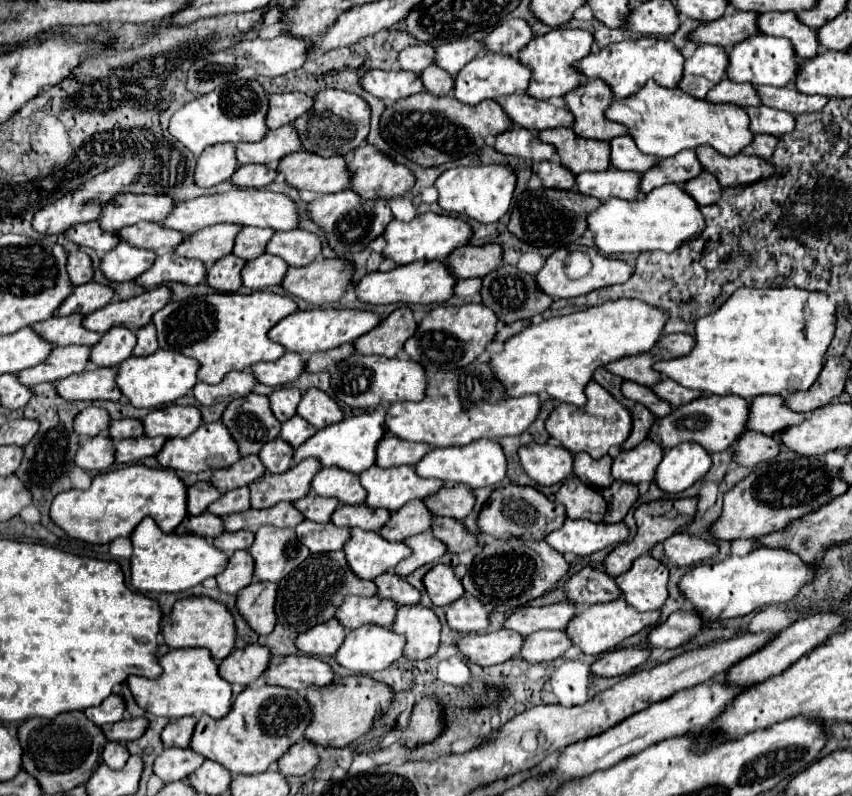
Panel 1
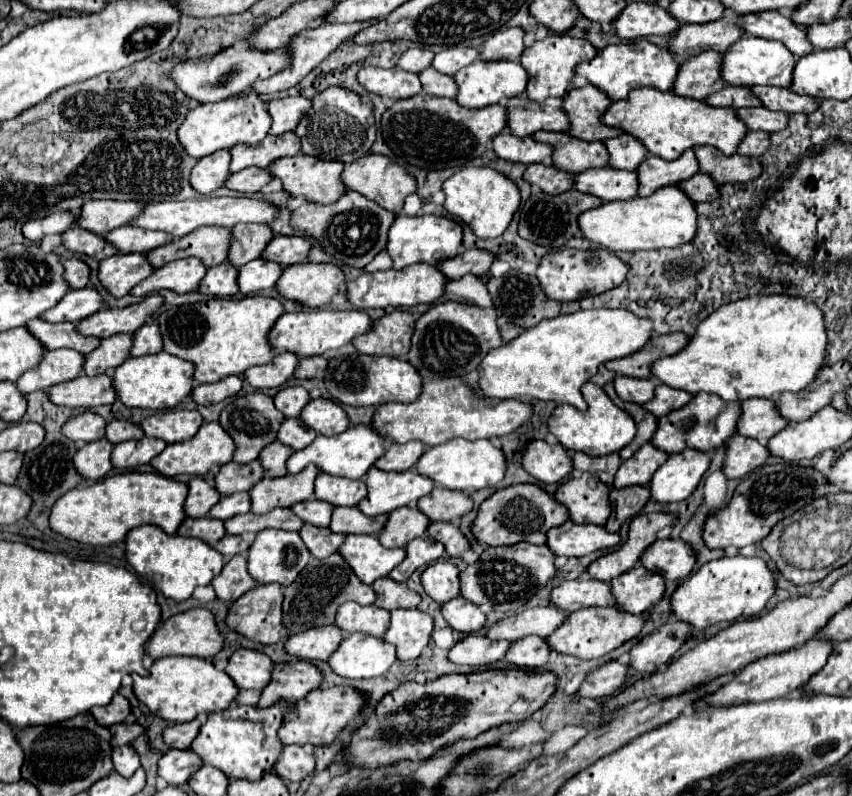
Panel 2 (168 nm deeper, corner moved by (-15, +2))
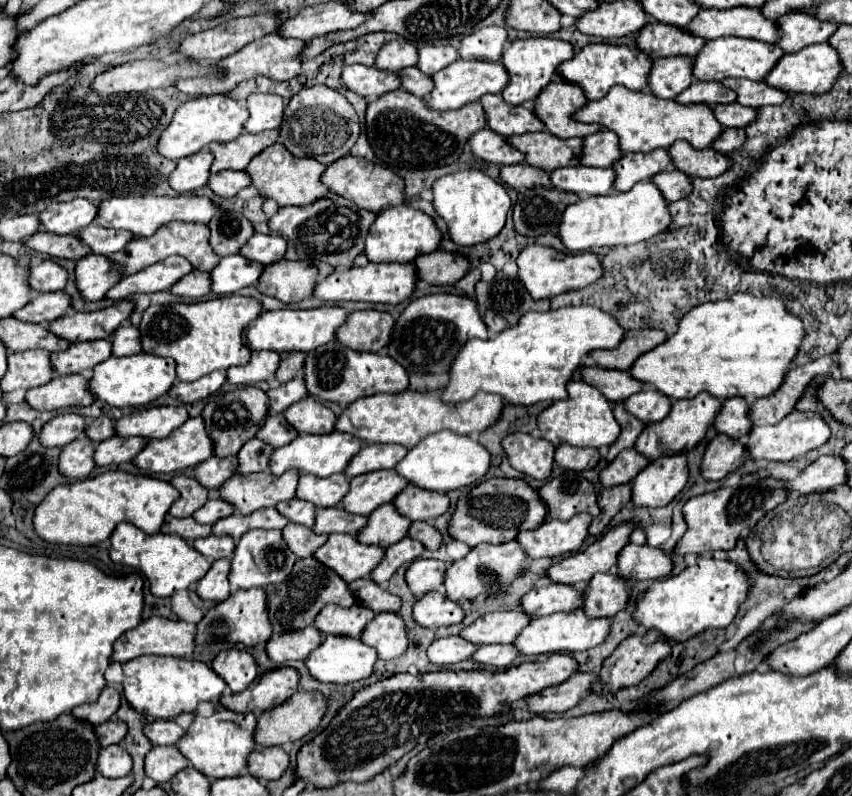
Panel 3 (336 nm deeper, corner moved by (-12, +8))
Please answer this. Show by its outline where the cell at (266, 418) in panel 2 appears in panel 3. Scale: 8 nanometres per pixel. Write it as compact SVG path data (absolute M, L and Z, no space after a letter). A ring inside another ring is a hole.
M241 386L233 392L213 396L203 408L205 430L207 430L209 438L213 440L213 454L219 458L235 456L239 452L241 444L251 440L257 434L257 428L265 422L267 402L269 402L267 394L255 386Z

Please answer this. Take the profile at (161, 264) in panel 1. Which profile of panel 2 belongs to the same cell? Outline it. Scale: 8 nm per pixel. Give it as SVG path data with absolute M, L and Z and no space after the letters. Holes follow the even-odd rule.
M182 258L170 262L168 266L158 268L152 276L148 276L138 286L134 286L130 294L148 296L164 288L174 292L192 292L200 286L204 276L206 276L206 268L200 262L200 258Z

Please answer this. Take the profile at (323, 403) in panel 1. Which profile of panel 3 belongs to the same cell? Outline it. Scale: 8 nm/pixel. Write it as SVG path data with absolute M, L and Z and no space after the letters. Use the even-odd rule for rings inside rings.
M311 396L289 406L283 416L287 424L299 434L329 434L333 432L333 424L337 420L337 416L327 406L313 400Z

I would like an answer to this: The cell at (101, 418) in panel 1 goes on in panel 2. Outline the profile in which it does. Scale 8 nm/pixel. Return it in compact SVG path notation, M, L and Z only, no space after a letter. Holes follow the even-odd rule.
M82 412L64 424L64 434L74 442L94 442L106 436L106 420L94 412Z

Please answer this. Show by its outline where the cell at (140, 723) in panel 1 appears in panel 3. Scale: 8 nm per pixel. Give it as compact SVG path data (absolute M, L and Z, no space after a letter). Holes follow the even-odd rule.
M109 720L105 724L99 724L93 728L99 746L107 748L111 744L119 744L125 738L125 724L121 724L121 720Z

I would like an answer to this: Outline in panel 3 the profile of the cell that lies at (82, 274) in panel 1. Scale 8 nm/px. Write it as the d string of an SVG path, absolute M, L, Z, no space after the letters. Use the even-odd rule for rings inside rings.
M45 260L45 262L29 268L27 282L35 292L57 292L57 290L65 288L67 272L59 264Z

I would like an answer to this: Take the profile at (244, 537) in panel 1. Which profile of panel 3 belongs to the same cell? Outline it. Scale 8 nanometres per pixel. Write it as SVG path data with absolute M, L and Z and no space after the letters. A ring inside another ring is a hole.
M207 536L193 542L193 548L203 554L207 560L219 560L219 558L231 558L233 556L233 538L229 536Z

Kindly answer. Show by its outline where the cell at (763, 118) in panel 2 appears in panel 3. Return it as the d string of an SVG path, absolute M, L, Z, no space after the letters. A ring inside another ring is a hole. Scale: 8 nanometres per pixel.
M737 102L713 104L711 110L723 128L745 128L745 124L749 124L749 120L757 116L755 108L745 108Z

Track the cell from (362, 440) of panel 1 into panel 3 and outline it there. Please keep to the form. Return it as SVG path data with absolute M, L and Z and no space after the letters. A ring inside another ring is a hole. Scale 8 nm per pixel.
M331 432L331 434L323 434L323 436L299 434L289 444L271 452L269 472L273 476L281 476L285 470L297 468L301 474L313 474L319 478L327 478L331 474L343 472L351 460L351 456L355 456L361 446L363 446L361 440L357 440L355 436L349 436L349 434L341 434L341 432Z

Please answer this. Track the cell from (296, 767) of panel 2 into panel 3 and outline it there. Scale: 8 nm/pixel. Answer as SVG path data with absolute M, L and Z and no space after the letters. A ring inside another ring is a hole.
M281 746L255 748L247 758L247 768L259 780L277 780L289 768L289 754Z

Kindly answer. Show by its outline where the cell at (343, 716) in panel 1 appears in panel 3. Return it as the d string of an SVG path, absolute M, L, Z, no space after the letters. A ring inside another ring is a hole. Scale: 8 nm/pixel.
M297 690L289 700L285 700L283 704L265 710L263 714L257 716L257 726L255 726L255 742L261 746L281 746L285 742L295 742L303 736L307 736L309 732L317 730L321 716L325 714L327 708L327 698L321 692L305 692L305 690Z

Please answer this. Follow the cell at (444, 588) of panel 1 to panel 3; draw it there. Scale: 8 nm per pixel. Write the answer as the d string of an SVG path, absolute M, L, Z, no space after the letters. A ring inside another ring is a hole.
M419 558L407 568L405 582L415 596L423 596L425 592L431 592L431 590L435 590L437 586L443 584L445 570L447 570L447 566L441 560Z

